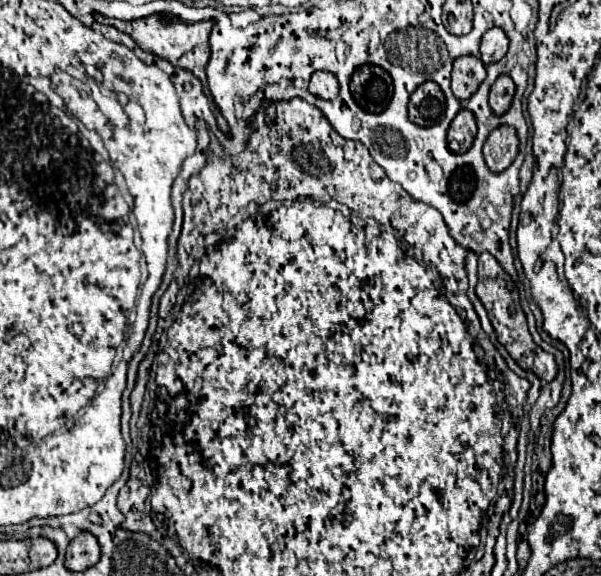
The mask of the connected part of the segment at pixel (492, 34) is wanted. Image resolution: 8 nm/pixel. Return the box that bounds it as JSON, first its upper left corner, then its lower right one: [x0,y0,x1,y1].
[480,27,508,65]

